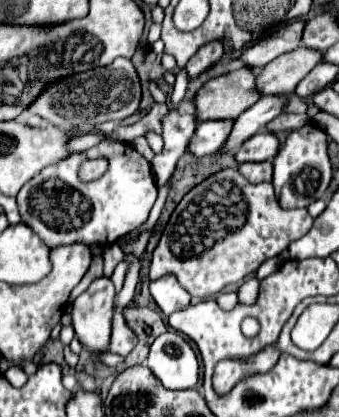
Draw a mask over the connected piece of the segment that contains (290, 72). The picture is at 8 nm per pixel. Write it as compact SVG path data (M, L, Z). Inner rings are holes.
M300 45L298 49L270 61L258 71L258 91L262 95L292 93L298 81L302 81L302 77L306 77L306 73L310 73L310 69L314 69L314 65L320 61L322 51L306 49L306 45Z

